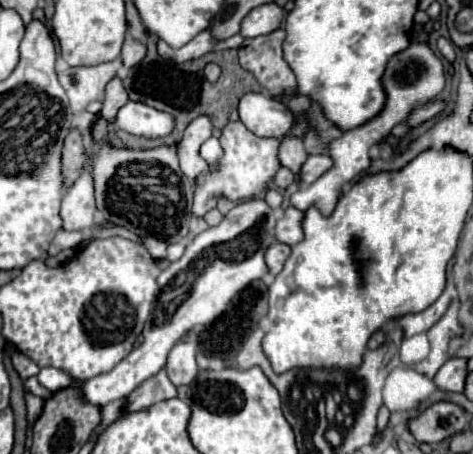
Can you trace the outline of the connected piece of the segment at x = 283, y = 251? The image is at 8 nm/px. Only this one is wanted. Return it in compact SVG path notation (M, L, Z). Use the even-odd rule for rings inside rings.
M276 242L276 244L272 244L268 248L268 252L266 252L266 264L268 264L268 268L270 268L270 272L274 276L282 270L282 266L284 266L286 258L290 256L290 252L292 252L290 246L288 244L280 244L280 242Z

